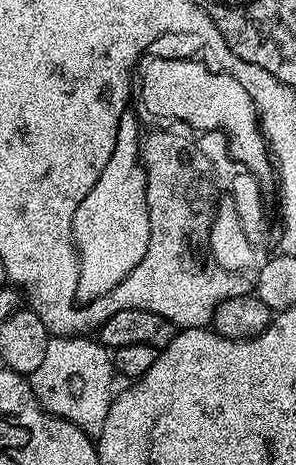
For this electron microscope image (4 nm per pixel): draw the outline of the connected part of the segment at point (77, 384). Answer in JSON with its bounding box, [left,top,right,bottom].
[28,337,115,437]

